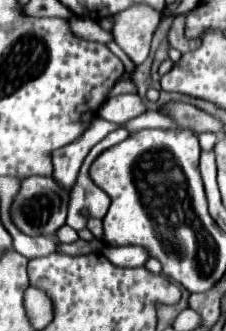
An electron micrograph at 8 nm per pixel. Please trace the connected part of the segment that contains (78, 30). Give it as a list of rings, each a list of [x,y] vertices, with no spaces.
[[[71,16],[69,20],[69,28],[77,38],[83,40],[91,40],[91,42],[103,42],[109,44],[113,42],[113,34],[105,28],[99,26],[99,22],[95,20],[87,20],[87,18],[79,18],[79,16]]]

